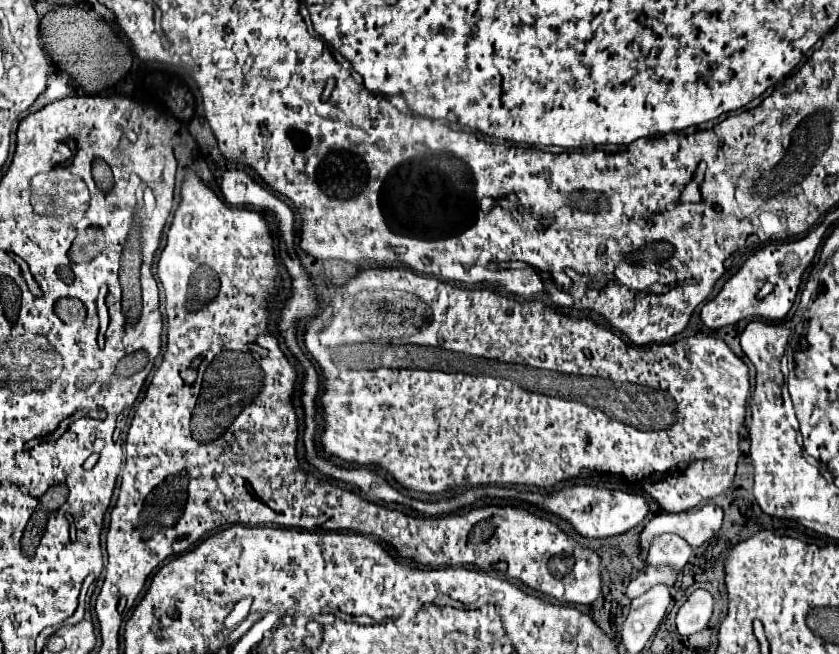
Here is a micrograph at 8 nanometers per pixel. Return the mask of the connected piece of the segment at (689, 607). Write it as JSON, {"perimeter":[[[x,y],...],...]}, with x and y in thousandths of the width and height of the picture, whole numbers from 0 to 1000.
{"perimeter":[[[832,901],[810,928],[806,940],[806,959],[810,971],[825,971],[844,959],[851,934],[851,913],[841,901]]]}

